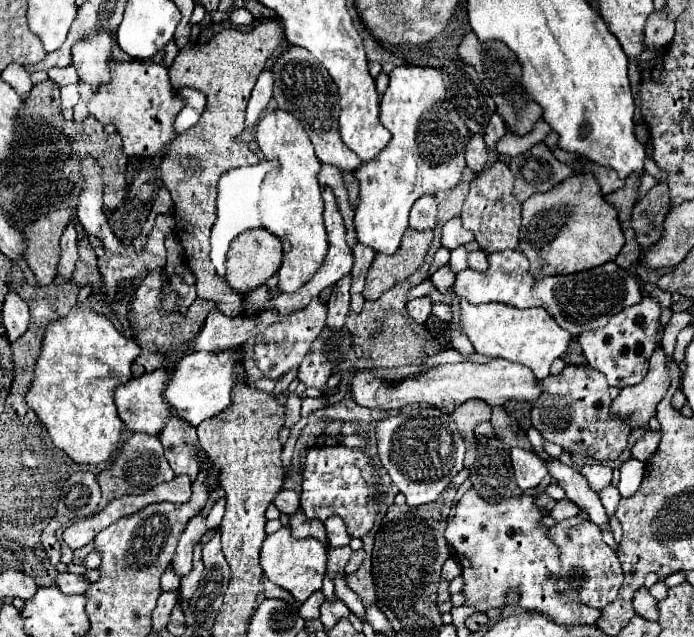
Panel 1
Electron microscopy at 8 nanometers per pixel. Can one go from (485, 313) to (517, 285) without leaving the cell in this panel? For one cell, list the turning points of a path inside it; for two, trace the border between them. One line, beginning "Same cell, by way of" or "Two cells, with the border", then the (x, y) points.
Two cells, with the border (462, 300), (475, 305), (502, 303), (517, 306), (521, 309), (544, 308), (554, 318), (556, 324), (560, 328), (567, 330), (573, 337)

